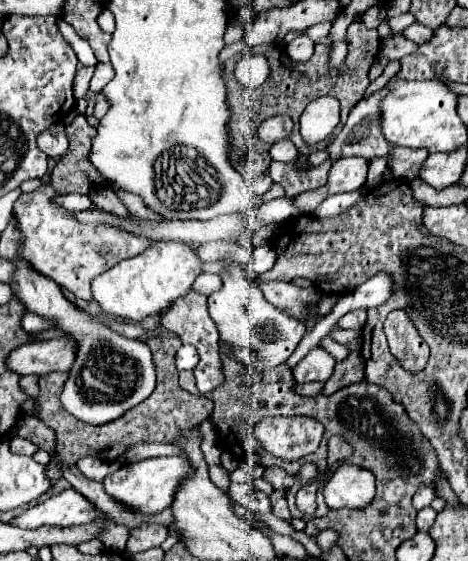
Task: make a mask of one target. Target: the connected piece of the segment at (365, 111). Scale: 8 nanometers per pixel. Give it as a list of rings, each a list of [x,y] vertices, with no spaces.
[[[377,90],[369,98],[363,98],[349,114],[343,130],[329,144],[329,158],[345,156],[363,156],[367,160],[375,156],[387,156],[391,144],[381,132],[381,100],[387,96],[387,90]]]

